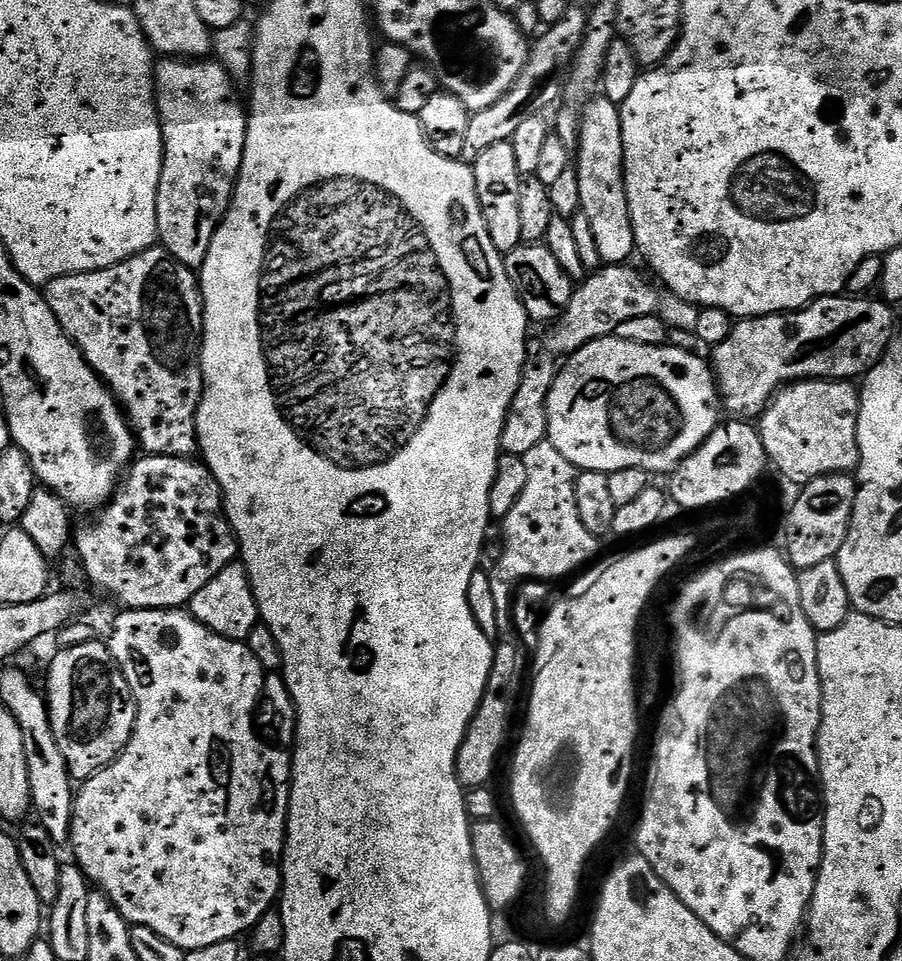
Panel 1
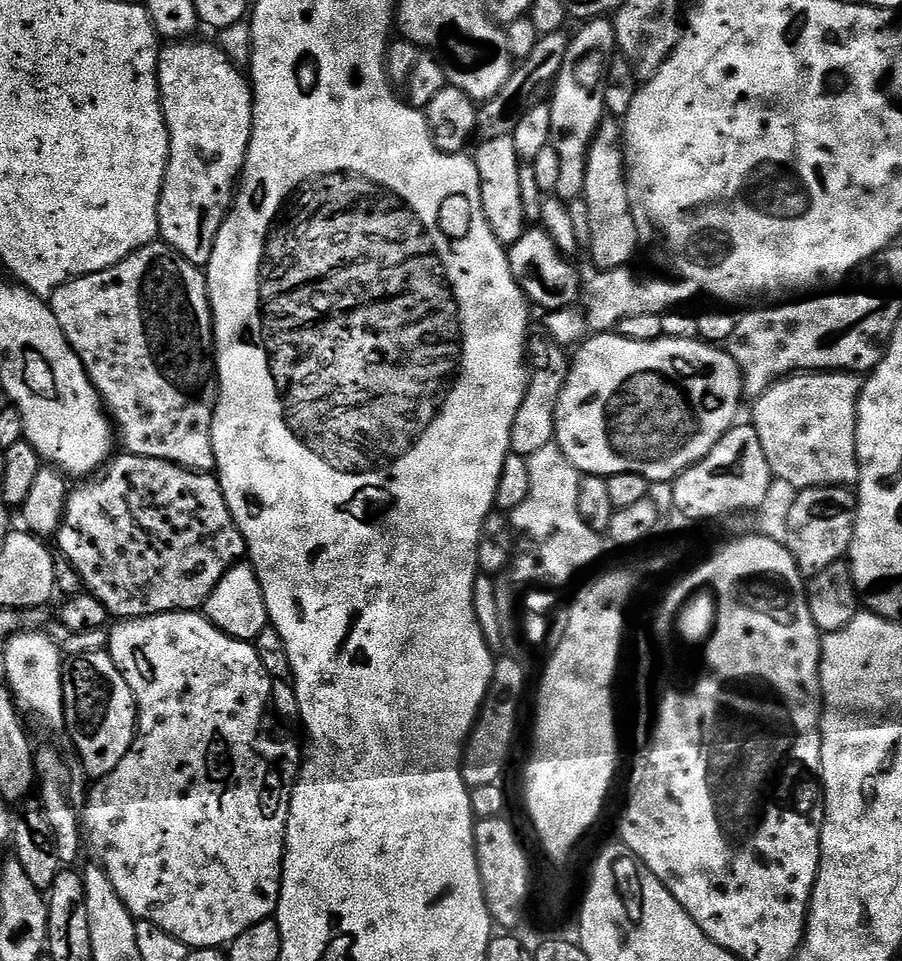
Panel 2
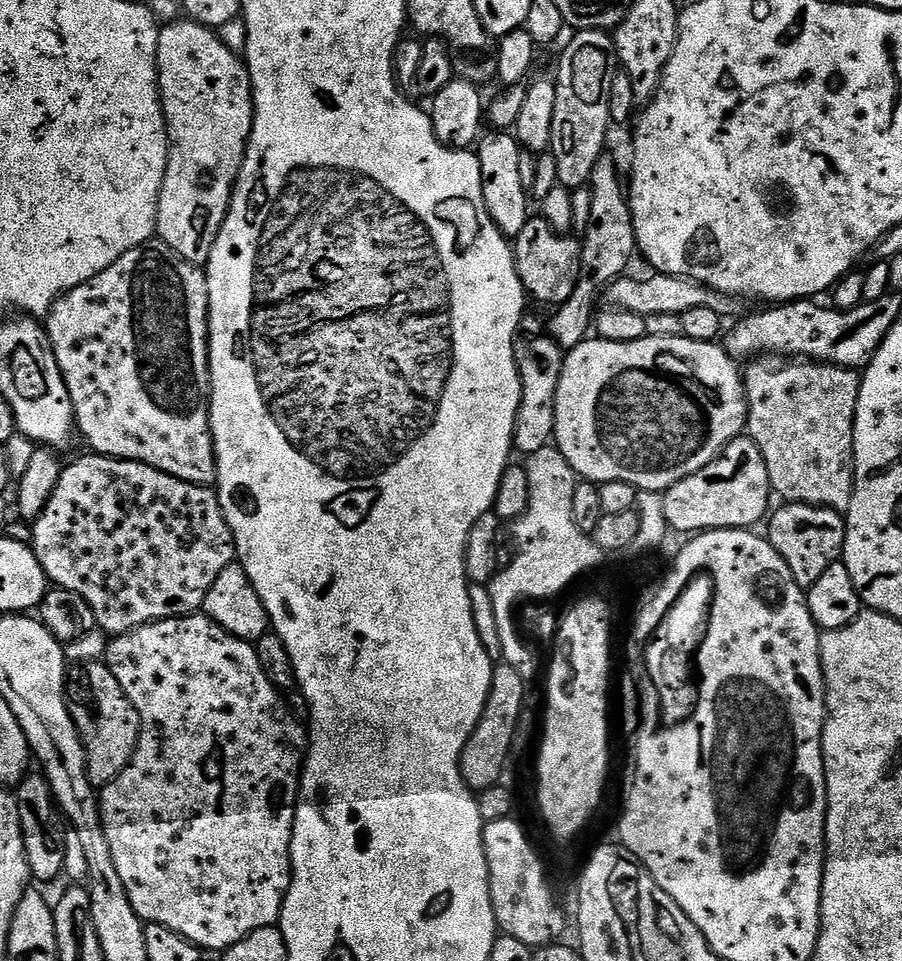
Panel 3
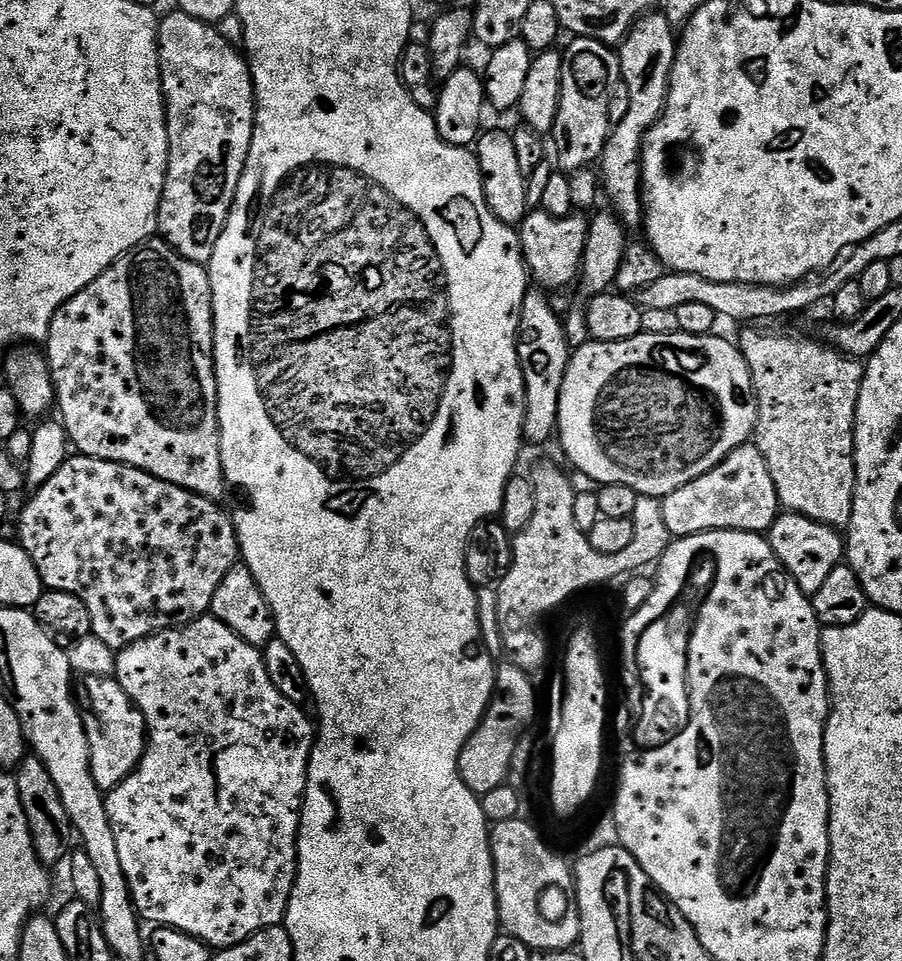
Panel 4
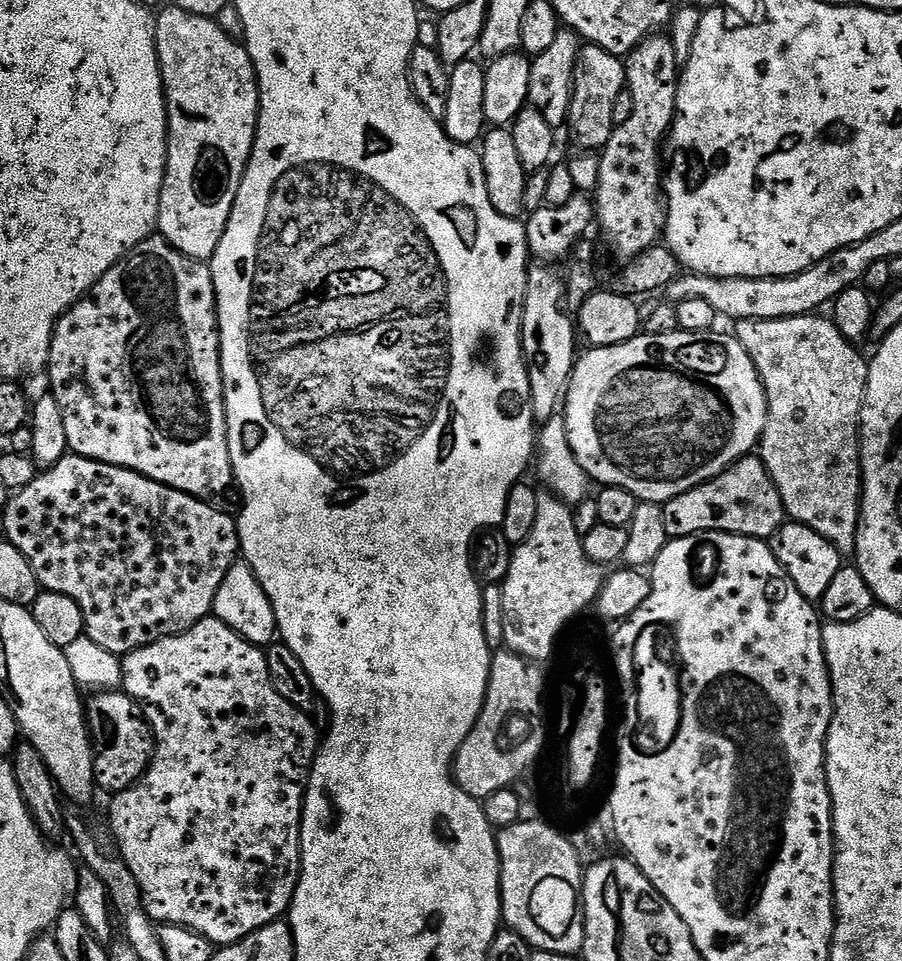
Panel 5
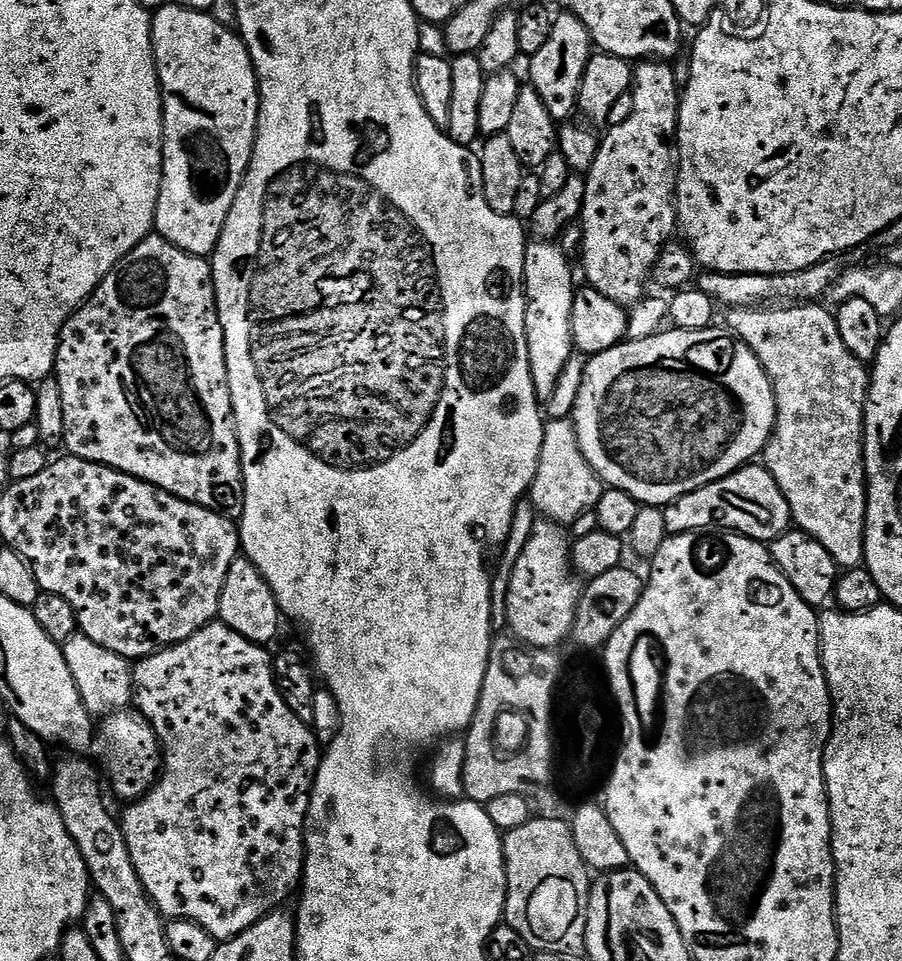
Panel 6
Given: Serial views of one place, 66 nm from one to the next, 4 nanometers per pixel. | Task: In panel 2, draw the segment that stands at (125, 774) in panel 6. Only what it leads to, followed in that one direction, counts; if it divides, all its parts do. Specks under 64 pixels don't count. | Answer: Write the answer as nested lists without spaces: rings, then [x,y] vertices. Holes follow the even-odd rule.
[[[107,651],[87,652],[81,656],[71,657],[67,661],[64,670],[64,728],[76,747],[76,756],[84,767],[84,772],[92,776],[93,781],[101,780],[111,774],[126,758],[126,754],[132,749],[132,744],[138,735],[138,713],[136,699],[118,666],[114,666],[112,657]]]

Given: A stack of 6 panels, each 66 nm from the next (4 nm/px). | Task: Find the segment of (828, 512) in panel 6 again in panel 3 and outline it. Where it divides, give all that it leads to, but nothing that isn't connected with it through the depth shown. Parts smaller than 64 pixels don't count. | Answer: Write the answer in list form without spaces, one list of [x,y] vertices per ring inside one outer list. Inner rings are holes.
[[[784,362],[781,368],[772,364],[756,364],[746,372],[746,395],[748,398],[748,422],[746,435],[754,441],[762,458],[766,462],[768,482],[773,493],[781,496],[781,501],[794,504],[817,504],[820,508],[833,508],[835,512],[847,513],[852,501],[852,486],[854,483],[854,422],[856,421],[856,407],[862,379],[859,371],[851,368],[839,368],[836,364],[821,364],[819,362]]]

